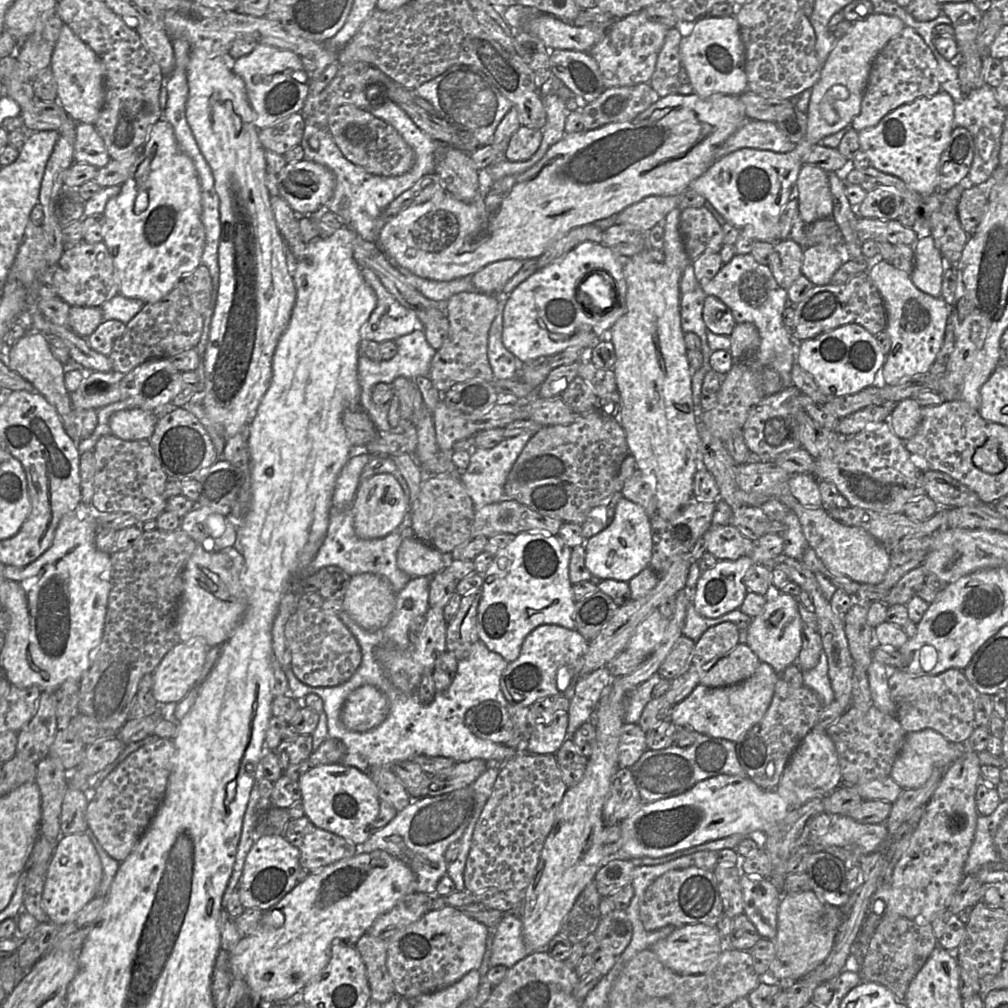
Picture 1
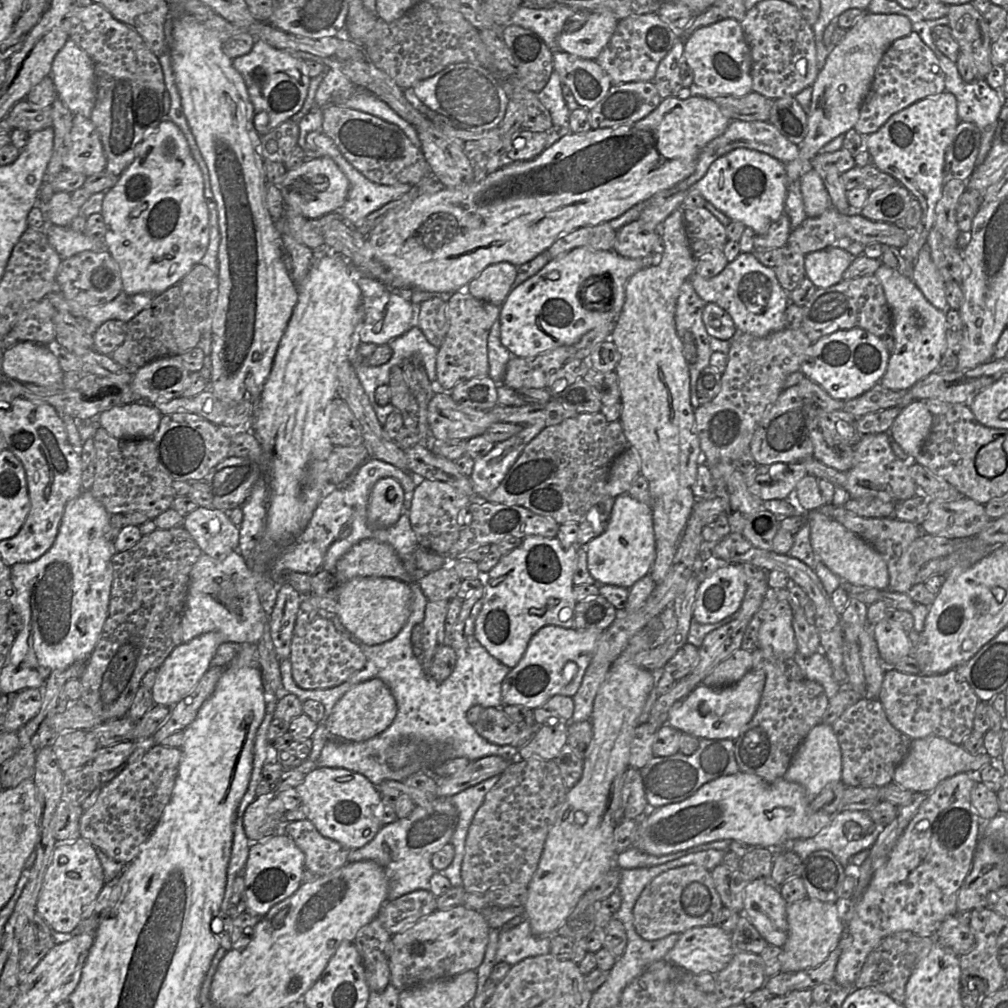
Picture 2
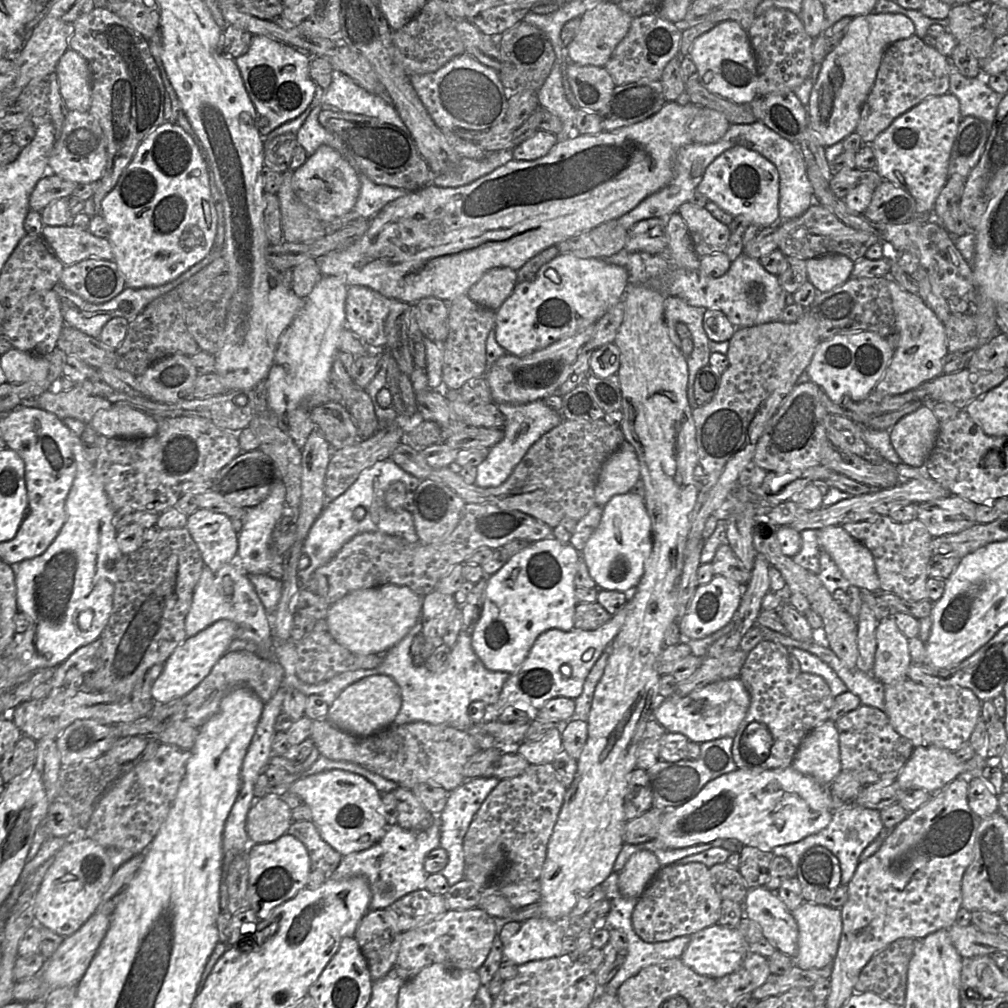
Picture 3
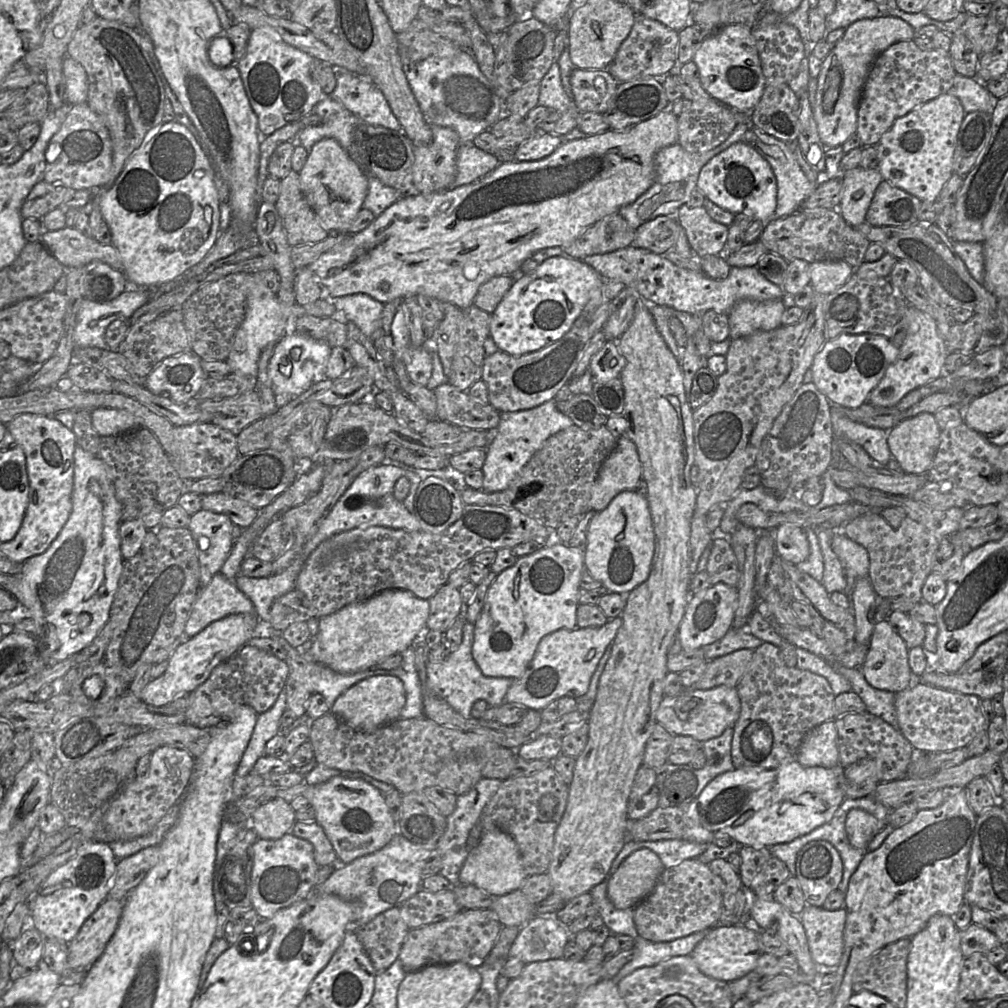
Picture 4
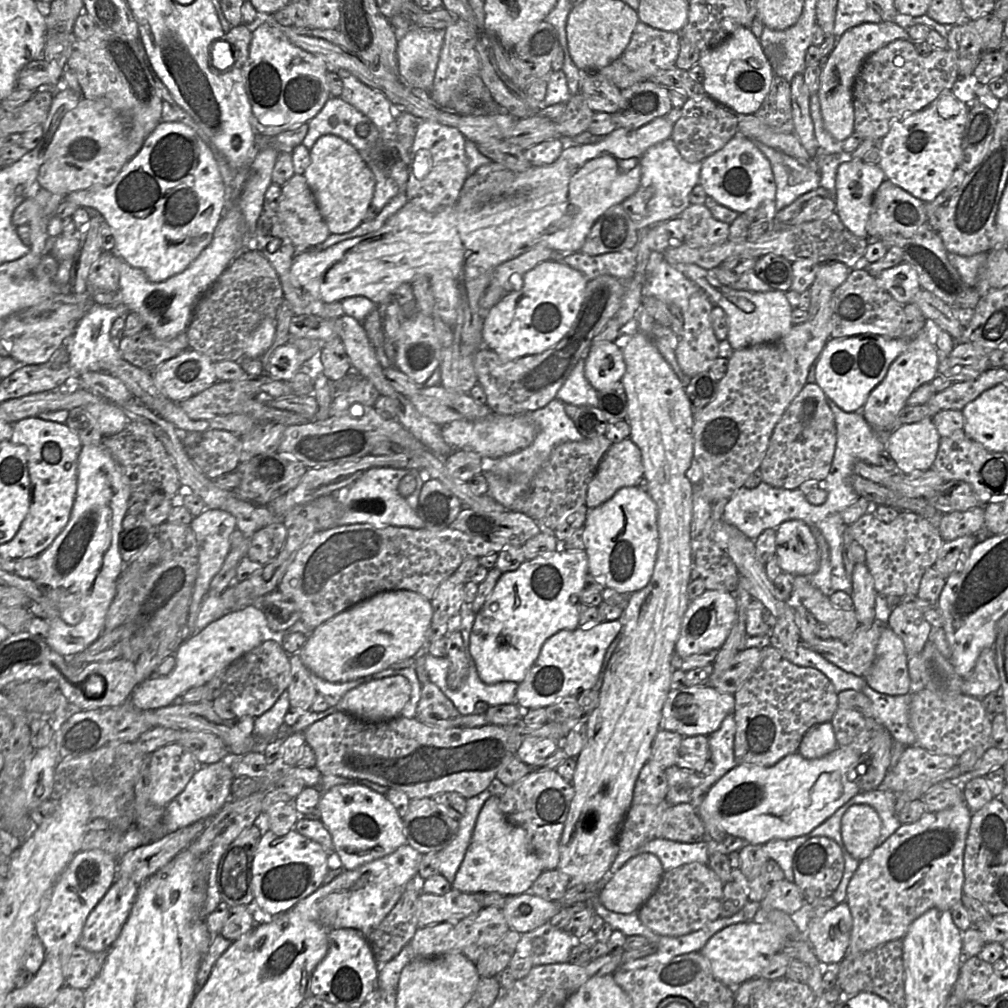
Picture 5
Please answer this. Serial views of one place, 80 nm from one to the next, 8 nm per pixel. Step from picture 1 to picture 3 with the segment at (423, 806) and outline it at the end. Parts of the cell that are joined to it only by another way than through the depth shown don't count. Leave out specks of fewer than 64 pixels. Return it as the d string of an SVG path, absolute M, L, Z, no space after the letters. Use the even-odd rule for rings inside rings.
M435 817L431 826L421 831L406 830L398 824L388 826L384 837L372 847L343 856L336 870L328 875L334 880L363 877L371 890L370 909L386 909L396 900L415 890L426 888L426 879L430 875L424 869L426 856L440 847L441 823Z

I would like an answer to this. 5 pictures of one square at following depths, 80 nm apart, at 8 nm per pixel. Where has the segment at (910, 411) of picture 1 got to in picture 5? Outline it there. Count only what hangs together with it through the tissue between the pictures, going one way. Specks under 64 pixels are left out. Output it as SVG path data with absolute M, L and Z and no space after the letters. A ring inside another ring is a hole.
M925 418L892 431L886 437L886 450L897 465L896 471L925 471L933 466L940 439L932 418Z

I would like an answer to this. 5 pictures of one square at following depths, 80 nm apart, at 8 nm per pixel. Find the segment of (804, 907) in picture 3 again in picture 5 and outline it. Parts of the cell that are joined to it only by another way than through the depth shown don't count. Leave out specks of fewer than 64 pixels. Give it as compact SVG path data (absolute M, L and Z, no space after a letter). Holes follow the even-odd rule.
M846 902L838 904L820 918L812 918L807 923L806 938L812 945L820 963L826 967L837 966L846 956L850 944L853 918Z

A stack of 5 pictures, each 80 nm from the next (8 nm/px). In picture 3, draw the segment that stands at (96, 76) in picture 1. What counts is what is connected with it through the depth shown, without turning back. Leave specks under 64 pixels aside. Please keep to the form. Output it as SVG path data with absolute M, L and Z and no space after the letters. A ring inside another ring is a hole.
M68 48L59 59L55 72L66 108L69 111L89 111L91 70L86 59Z

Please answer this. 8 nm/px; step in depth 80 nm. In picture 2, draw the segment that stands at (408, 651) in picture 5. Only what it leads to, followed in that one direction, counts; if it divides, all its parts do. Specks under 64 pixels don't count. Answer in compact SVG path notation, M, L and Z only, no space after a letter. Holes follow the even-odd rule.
M357 577L343 585L337 616L343 626L367 645L387 642L400 632L411 612L412 590L406 582L389 577Z

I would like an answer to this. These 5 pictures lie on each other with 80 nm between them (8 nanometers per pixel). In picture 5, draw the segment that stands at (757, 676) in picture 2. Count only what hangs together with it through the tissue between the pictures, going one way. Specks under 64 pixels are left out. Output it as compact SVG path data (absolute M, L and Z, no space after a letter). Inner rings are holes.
M709 685L670 690L662 708L660 729L677 732L683 737L709 736L719 729L725 717L735 710L735 697Z

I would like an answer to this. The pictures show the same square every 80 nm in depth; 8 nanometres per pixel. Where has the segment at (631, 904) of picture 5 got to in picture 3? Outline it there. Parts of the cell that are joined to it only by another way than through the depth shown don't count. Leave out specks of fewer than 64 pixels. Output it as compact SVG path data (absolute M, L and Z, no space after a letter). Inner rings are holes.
M652 852L634 853L618 873L620 893L627 898L639 898L662 867Z

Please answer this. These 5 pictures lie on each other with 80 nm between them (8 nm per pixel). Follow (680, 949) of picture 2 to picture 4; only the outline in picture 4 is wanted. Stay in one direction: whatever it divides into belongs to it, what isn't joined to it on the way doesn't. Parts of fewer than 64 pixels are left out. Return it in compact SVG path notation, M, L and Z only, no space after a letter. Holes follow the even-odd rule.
M714 926L694 948L690 956L699 970L713 979L727 983L744 977L757 965L761 955L759 936L751 926Z

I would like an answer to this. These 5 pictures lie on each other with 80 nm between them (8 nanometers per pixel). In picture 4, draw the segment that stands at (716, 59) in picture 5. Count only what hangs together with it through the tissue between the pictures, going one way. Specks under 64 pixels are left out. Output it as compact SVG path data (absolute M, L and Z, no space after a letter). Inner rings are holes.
M726 24L711 33L697 49L693 61L699 69L703 88L713 99L734 111L752 111L767 86L752 31L743 24Z

